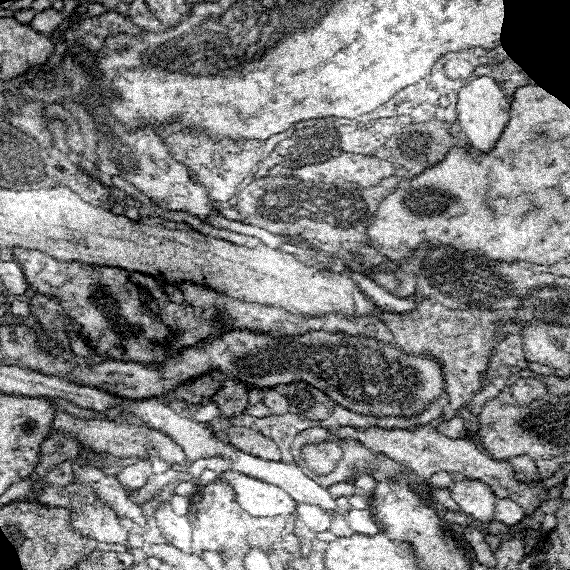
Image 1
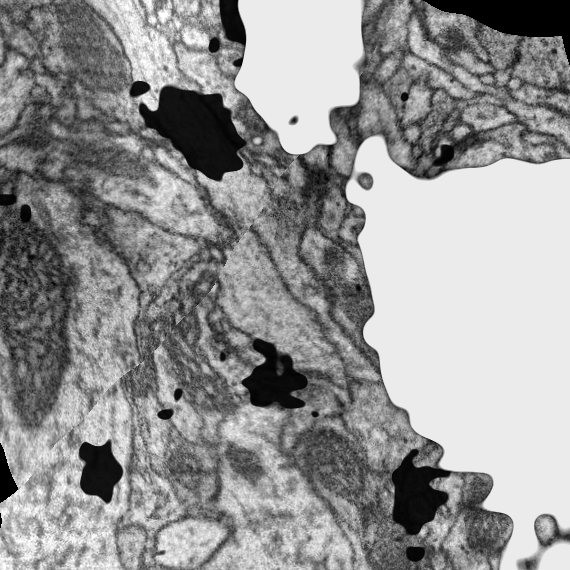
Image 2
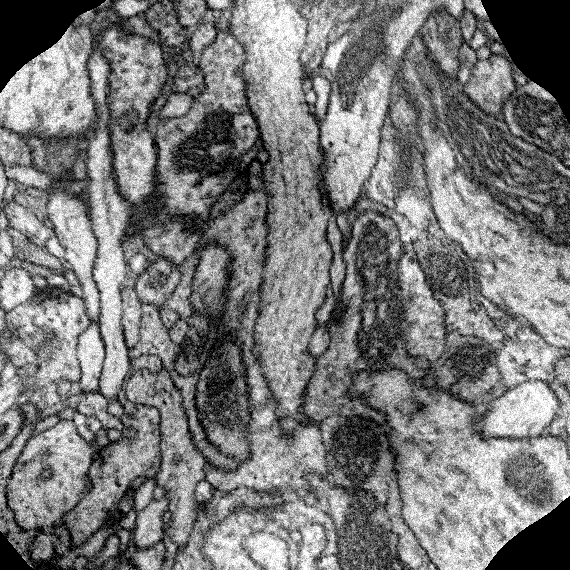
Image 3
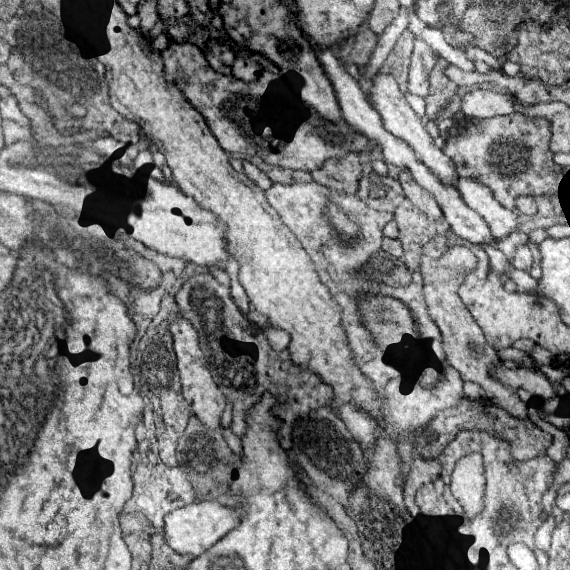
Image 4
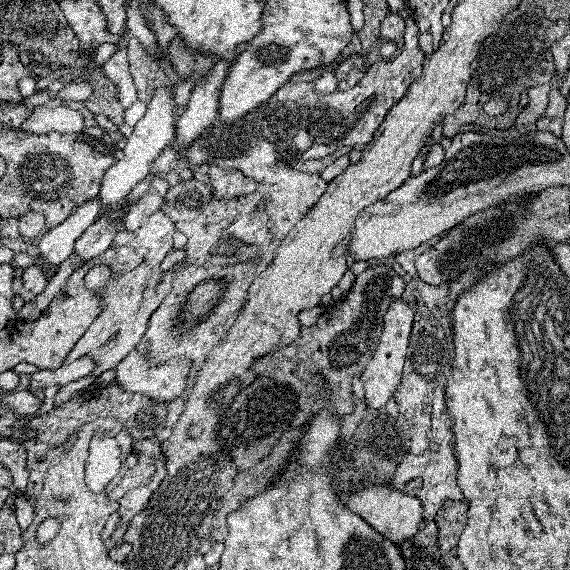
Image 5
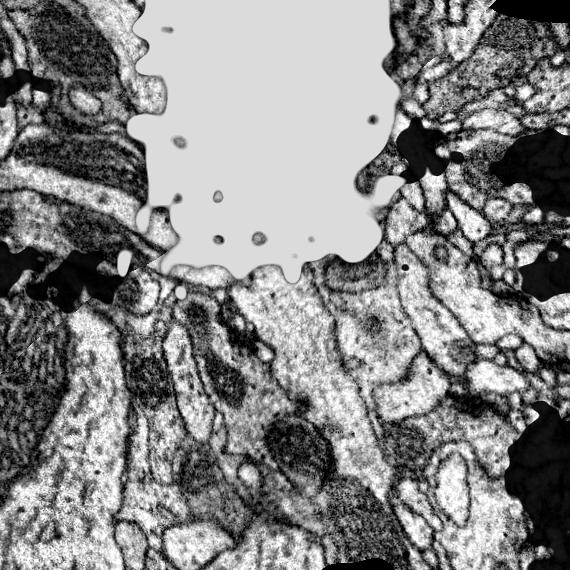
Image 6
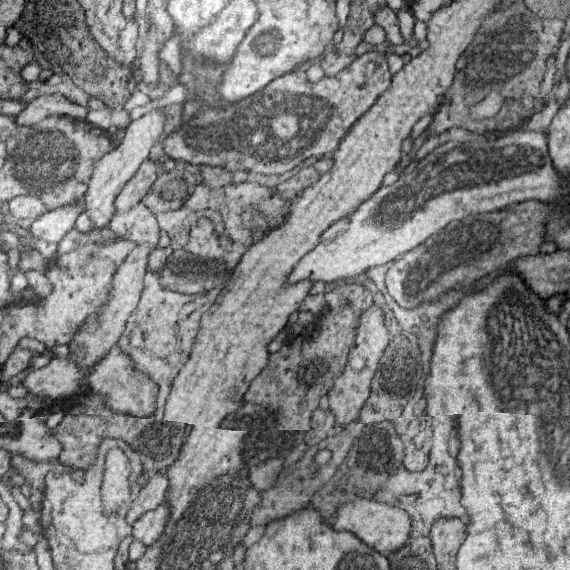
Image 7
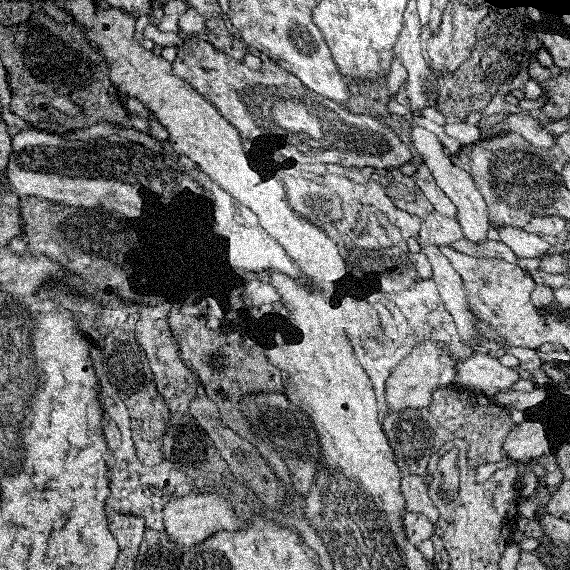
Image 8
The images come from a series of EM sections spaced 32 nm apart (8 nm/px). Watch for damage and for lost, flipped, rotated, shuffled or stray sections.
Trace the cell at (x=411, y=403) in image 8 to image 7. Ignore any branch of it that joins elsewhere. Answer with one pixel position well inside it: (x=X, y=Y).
(x=127, y=392)

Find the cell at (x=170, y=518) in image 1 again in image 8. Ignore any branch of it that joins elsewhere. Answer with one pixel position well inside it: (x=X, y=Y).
(x=531, y=131)

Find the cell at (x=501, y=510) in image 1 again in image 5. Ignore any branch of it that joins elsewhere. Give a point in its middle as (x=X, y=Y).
(x=21, y=402)

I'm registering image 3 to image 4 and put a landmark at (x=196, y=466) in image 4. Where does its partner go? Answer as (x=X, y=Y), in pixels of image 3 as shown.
(x=480, y=368)

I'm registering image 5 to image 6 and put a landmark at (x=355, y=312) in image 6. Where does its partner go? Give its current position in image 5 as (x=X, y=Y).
(x=224, y=285)

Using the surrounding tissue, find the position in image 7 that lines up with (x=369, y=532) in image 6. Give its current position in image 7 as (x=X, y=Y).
(x=197, y=535)

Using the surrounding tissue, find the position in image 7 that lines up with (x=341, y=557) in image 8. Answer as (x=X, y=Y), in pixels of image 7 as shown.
(x=228, y=552)

